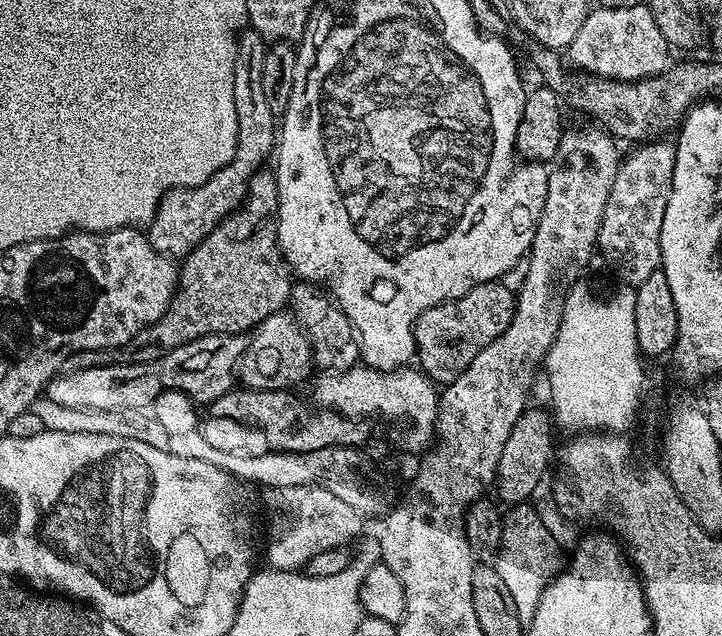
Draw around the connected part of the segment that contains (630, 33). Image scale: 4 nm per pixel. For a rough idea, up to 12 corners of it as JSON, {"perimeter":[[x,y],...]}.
{"perimeter":[[644,2],[593,7],[566,49],[573,69],[659,76],[670,45]]}

